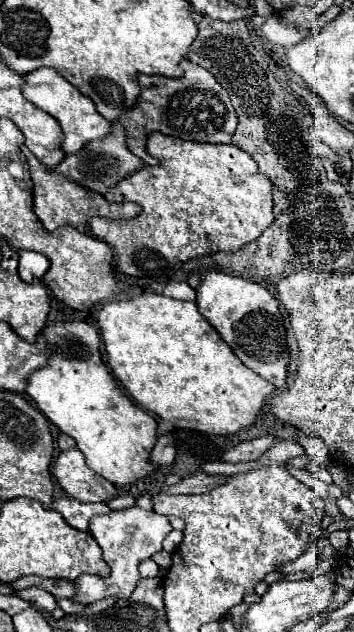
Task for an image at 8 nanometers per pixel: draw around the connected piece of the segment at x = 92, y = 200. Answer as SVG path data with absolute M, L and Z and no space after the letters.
M24 154L26 162L30 166L30 176L34 182L34 214L40 218L40 222L44 224L44 228L48 232L60 228L60 226L80 226L86 224L92 216L104 216L104 218L132 218L140 212L140 206L134 202L110 202L102 196L96 194L80 184L74 184L72 180L68 180L64 174L58 172L48 172L48 168L34 156L34 154Z

